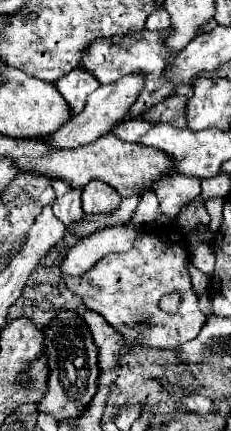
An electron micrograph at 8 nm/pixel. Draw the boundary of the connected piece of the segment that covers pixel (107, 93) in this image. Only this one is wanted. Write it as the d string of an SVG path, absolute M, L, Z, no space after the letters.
M127 74L127 78L119 78L119 82L113 82L111 86L99 86L87 100L83 112L75 114L71 118L71 122L65 122L55 134L49 136L49 142L51 146L59 146L59 148L77 148L77 146L83 146L83 144L89 144L89 142L95 142L95 138L111 132L111 128L125 120L129 108L135 104L137 96L141 94L143 90L143 84L145 84L145 76L139 76L139 74Z

